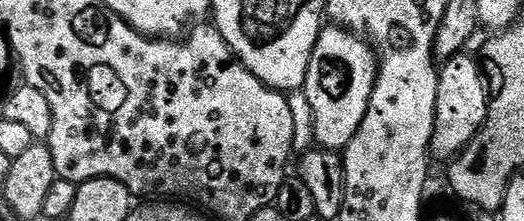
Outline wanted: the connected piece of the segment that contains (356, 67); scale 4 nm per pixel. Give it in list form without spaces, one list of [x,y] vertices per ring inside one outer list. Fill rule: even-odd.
[[[328,25],[321,30],[318,41],[314,45],[314,53],[310,57],[302,94],[308,98],[308,104],[312,110],[312,133],[315,142],[323,150],[343,152],[354,137],[354,133],[358,133],[366,117],[366,109],[372,100],[372,90],[376,88],[377,70],[378,56],[367,39],[339,25]]]

